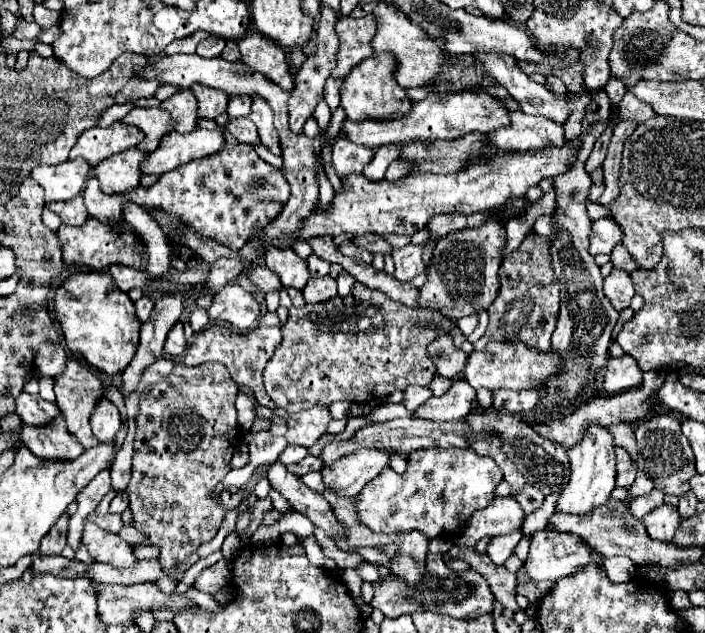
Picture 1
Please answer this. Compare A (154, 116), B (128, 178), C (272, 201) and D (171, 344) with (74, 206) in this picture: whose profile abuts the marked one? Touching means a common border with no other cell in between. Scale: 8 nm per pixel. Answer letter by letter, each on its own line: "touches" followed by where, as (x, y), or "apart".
A: apart
B: apart
C: touches (84, 204)
D: apart

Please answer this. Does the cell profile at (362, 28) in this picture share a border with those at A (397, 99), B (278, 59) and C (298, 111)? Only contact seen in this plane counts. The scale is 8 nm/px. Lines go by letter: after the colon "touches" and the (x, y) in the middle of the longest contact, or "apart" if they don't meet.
A: touches (357, 64)
B: apart
C: touches (337, 47)

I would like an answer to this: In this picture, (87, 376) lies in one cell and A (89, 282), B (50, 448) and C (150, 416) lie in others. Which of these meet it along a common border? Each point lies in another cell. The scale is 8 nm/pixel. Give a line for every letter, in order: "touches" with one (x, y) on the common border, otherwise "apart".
A: touches (85, 363)
B: touches (70, 432)
C: apart

